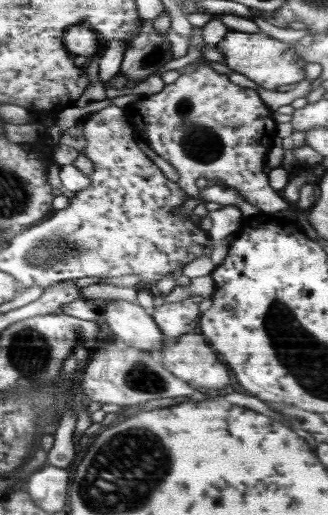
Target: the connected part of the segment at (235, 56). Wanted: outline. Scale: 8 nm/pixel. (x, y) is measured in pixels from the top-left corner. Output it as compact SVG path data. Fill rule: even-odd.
M229 31L228 35L215 45L224 56L224 63L232 71L241 73L264 89L277 90L280 85L300 83L304 80L304 68L307 61L295 50L291 43L282 43L274 37L261 32L245 33Z

